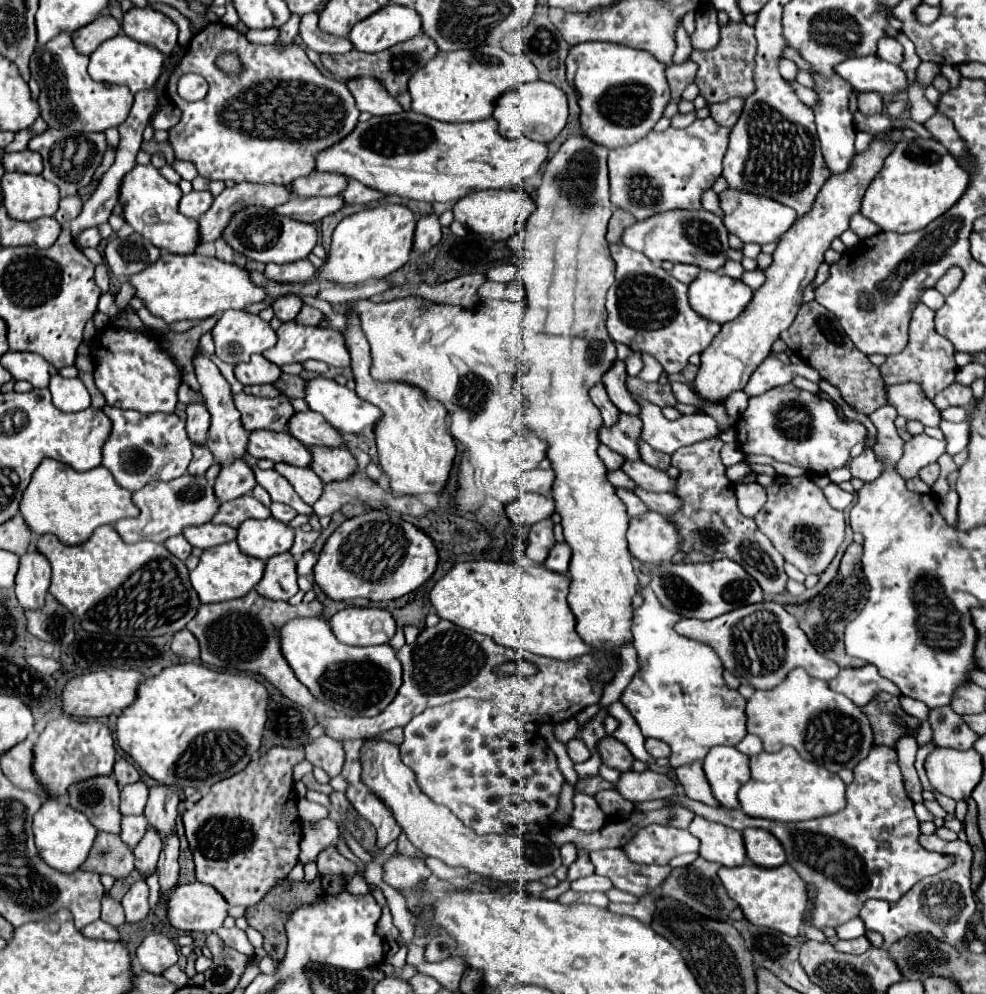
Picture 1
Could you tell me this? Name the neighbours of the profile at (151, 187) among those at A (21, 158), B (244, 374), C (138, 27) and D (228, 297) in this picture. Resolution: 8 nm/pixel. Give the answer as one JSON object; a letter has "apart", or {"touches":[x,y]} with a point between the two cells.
{"A":"apart","B":"apart","C":"apart","D":{"touches":[176,253]}}

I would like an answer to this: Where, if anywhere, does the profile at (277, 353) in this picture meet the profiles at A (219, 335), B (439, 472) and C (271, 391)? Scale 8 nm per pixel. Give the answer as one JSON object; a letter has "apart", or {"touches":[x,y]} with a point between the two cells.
{"A":{"touches":[275,342]},"B":{"touches":[346,349]},"C":"apart"}

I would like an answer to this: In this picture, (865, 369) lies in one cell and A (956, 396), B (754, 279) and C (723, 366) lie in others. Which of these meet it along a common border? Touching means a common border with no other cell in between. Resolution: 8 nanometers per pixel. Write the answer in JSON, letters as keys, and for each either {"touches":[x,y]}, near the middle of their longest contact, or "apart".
{"A":"apart","B":"apart","C":{"touches":[792,321]}}

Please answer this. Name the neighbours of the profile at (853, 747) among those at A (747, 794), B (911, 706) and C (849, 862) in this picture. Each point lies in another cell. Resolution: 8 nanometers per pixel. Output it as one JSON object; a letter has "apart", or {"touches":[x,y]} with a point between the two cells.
{"A":{"touches":[802,757]},"B":"apart","C":{"touches":[864,757]}}

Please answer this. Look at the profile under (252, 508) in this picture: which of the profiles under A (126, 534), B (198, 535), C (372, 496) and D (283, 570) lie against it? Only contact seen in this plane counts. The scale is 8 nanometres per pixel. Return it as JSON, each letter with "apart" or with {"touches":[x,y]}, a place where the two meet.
{"A":{"touches":[215,512]},"B":{"touches":[224,524]},"C":"apart","D":"apart"}

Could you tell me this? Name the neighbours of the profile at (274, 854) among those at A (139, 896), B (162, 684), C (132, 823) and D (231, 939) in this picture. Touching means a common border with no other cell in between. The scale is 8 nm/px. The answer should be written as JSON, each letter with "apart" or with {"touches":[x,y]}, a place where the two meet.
{"A":"apart","B":{"touches":[233,774]},"C":"apart","D":"apart"}

